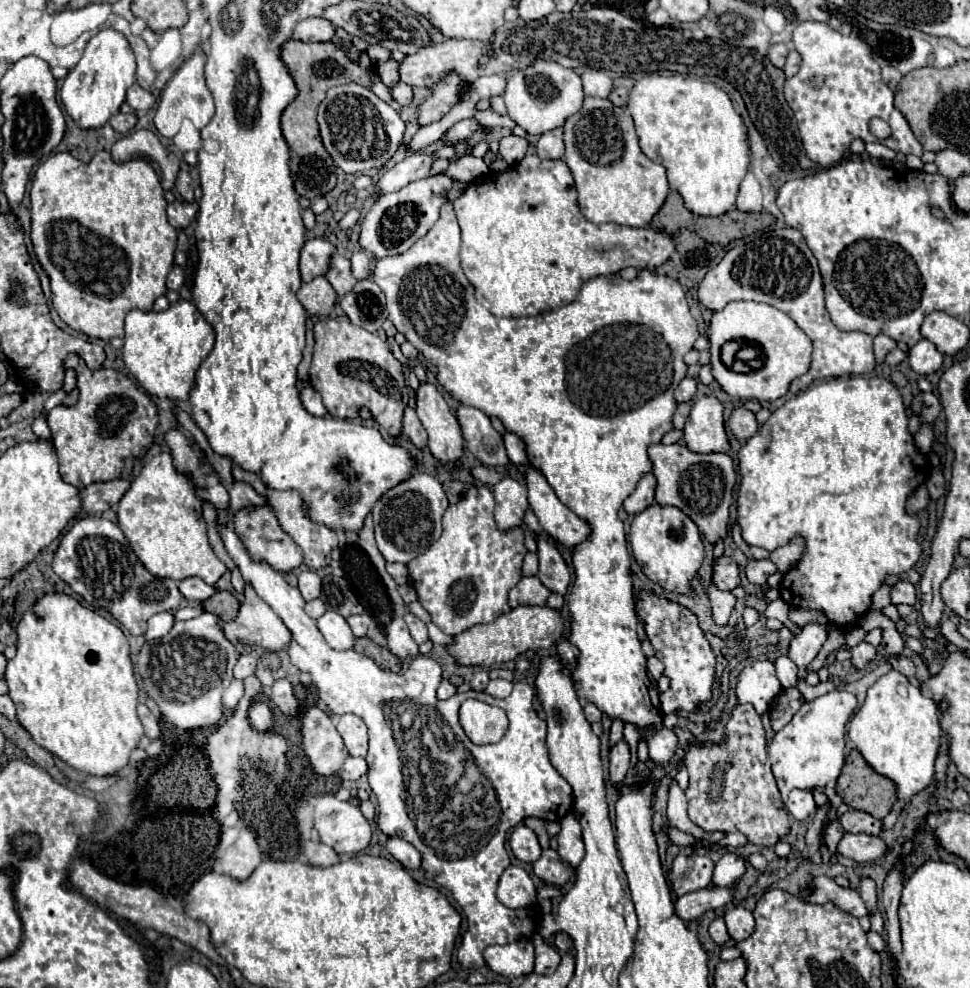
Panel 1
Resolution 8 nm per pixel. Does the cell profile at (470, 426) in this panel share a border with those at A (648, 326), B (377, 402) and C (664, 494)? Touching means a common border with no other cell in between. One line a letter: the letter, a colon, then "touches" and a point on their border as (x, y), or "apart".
A: touches (475, 408)
B: apart
C: apart

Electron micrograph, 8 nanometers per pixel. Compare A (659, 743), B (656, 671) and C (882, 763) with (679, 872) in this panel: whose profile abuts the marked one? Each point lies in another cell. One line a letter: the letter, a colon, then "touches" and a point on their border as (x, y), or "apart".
A: apart
B: apart
C: apart

